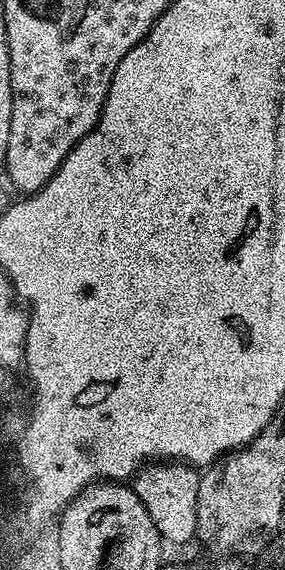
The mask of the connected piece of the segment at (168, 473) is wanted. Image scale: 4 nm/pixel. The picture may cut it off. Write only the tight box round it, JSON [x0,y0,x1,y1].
[134,460,200,542]

